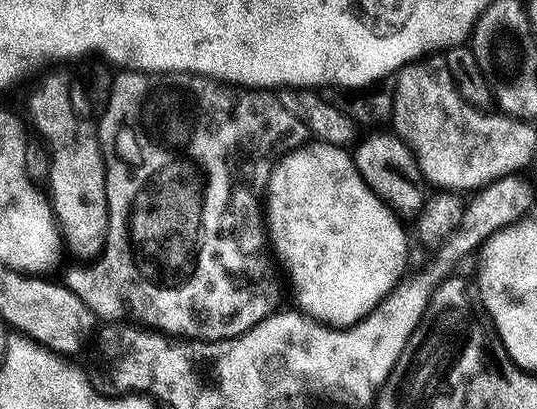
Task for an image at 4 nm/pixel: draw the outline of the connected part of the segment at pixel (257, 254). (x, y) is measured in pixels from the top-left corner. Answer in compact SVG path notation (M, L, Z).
M125 69L118 75L121 76L112 80L113 88L104 104L106 107L101 115L101 127L99 123L96 128L101 141L101 155L105 159L105 192L109 210L105 247L88 265L73 265L77 267L71 268L63 276L63 282L89 306L98 320L105 319L101 321L132 321L170 337L187 339L230 339L241 335L282 306L281 283L277 280L279 271L267 238L263 200L269 186L269 175L273 172L273 150L277 147L276 154L282 156L288 151L306 146L310 138L309 130L294 115L287 113L287 109L283 109L276 94L265 89L246 89L209 79L205 75L192 75L189 71L150 73Z

